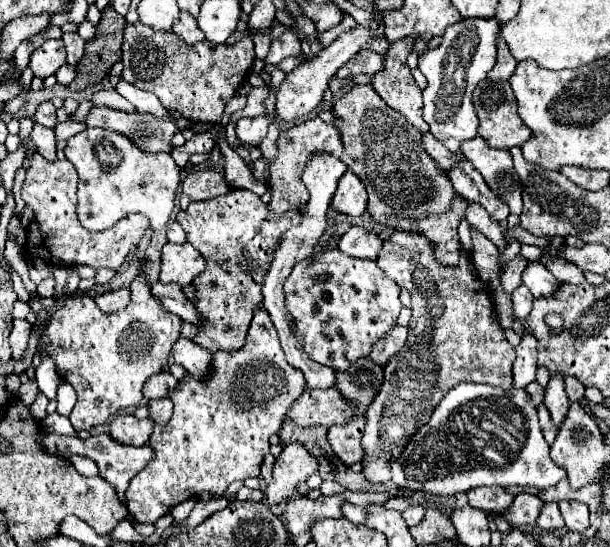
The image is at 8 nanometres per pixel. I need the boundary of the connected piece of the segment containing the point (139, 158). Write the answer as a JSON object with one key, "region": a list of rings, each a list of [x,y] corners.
{"region":[[[94,128],[72,136],[64,154],[78,170],[78,218],[84,228],[112,228],[130,212],[144,214],[152,230],[166,228],[180,184],[180,168],[170,152],[144,152],[116,130]]]}

